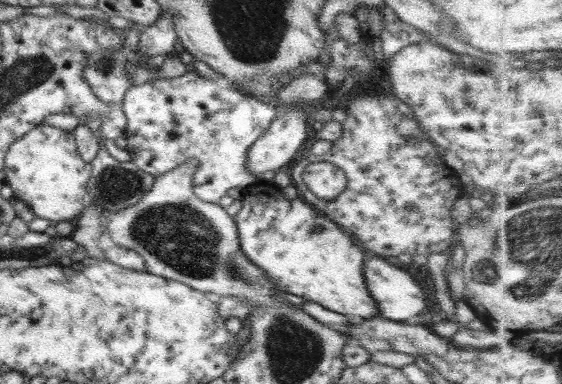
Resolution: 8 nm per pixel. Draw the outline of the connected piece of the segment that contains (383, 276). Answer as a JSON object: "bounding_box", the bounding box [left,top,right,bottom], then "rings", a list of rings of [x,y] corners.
{"bounding_box":[364,255,426,323],"rings":[[[368,255],[364,263],[364,282],[368,293],[376,304],[377,314],[385,320],[398,323],[413,321],[426,308],[424,292],[408,268],[395,266],[386,258]]]}

